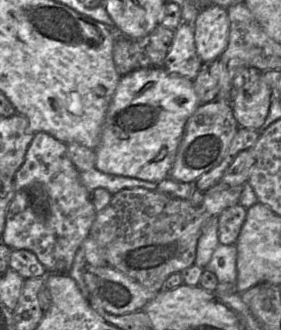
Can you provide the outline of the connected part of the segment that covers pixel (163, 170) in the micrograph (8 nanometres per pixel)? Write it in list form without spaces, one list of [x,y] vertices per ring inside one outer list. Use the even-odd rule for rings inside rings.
[[[164,67],[141,68],[120,78],[109,104],[96,153],[96,168],[109,175],[159,183],[169,177],[184,126],[198,107],[193,80],[169,73]]]

